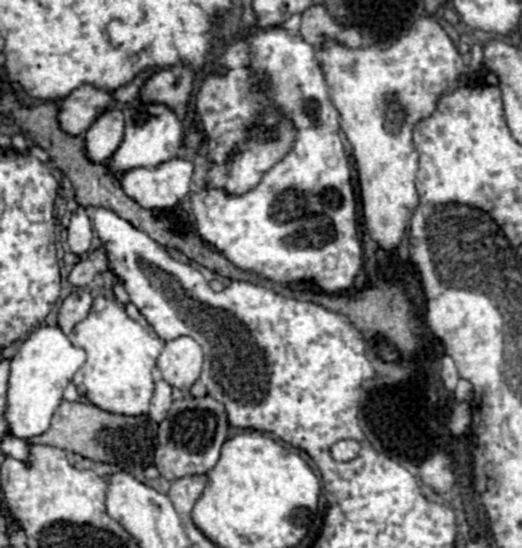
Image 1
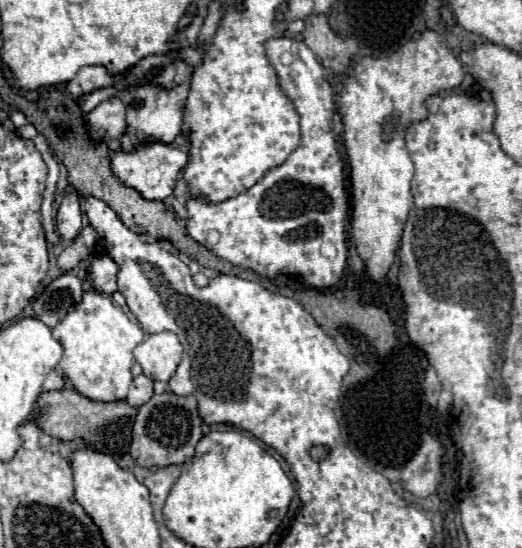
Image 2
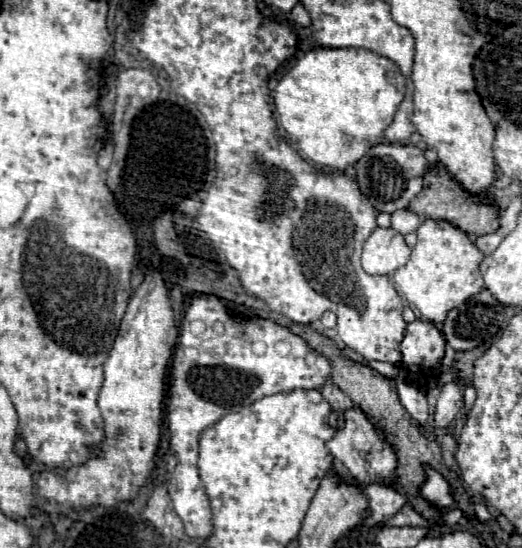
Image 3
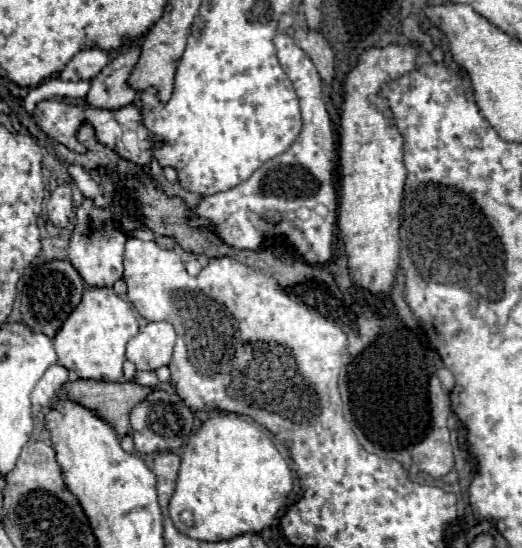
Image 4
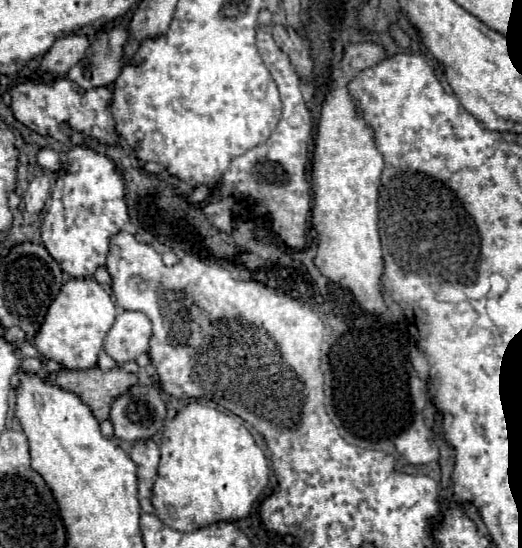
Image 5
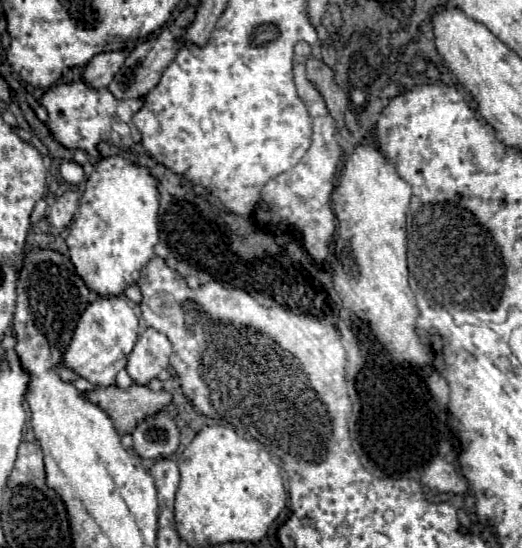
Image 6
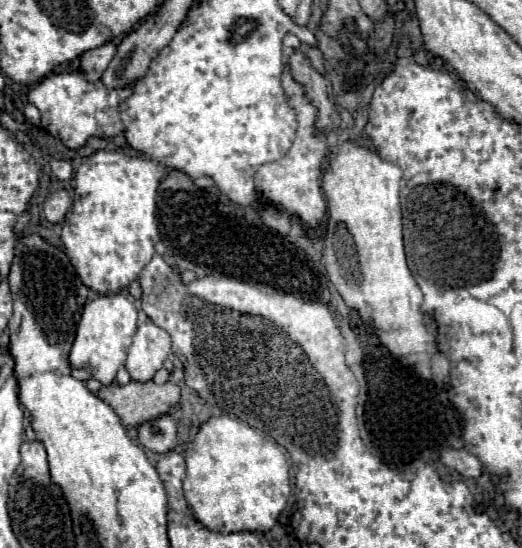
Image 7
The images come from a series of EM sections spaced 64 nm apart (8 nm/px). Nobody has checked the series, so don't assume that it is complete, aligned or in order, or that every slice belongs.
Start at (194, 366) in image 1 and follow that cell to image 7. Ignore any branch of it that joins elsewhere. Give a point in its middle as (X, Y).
(151, 346)

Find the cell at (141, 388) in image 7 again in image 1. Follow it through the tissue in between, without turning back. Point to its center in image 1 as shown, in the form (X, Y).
(127, 442)

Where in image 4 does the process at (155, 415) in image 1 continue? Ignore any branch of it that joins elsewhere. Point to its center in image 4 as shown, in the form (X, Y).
(149, 379)

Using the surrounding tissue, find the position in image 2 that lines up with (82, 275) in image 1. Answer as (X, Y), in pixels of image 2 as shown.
(69, 262)

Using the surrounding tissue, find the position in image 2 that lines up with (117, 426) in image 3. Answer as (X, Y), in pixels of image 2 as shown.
(390, 140)

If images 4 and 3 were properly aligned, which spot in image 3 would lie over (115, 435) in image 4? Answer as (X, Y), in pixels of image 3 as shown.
(440, 170)

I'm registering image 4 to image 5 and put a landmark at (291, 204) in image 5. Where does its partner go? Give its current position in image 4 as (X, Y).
(313, 215)

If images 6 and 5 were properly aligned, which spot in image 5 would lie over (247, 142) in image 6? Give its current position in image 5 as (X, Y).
(216, 121)

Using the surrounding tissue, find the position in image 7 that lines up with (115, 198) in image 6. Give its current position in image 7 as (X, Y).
(108, 193)

